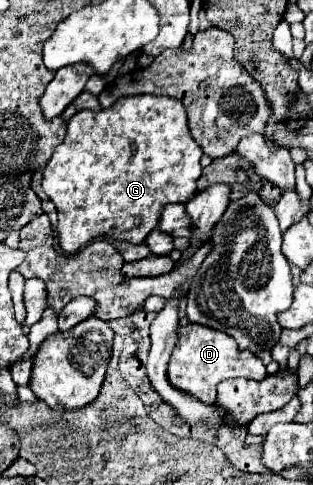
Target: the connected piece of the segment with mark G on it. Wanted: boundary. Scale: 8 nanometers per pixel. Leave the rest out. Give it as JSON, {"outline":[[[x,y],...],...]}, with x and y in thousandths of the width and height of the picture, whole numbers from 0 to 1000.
{"outline":[[[422,196],[422,200],[390,200],[377,204],[358,221],[326,225],[326,229],[249,229],[236,237],[236,245],[217,249],[217,266],[211,266],[211,282],[198,291],[198,299],[185,299],[153,332],[153,340],[141,344],[141,369],[134,369],[134,394],[160,406],[160,414],[179,423],[185,435],[185,468],[179,468],[179,489],[185,501],[198,509],[204,522],[243,522],[256,509],[268,509],[275,501],[300,497],[300,493],[383,493],[383,497],[415,497],[415,501],[454,501],[466,493],[466,485],[498,472],[505,464],[505,443],[518,435],[518,427],[530,419],[594,419],[601,410],[613,410],[626,402],[626,373],[645,361],[645,344],[639,344],[639,324],[645,324],[645,307],[633,303],[633,295],[620,295],[607,270],[601,270],[601,254],[594,254],[594,229],[581,225],[581,212],[556,200],[492,200],[492,196]]]}

